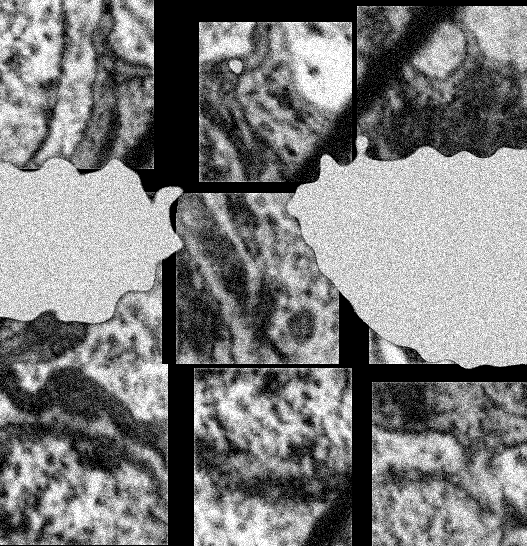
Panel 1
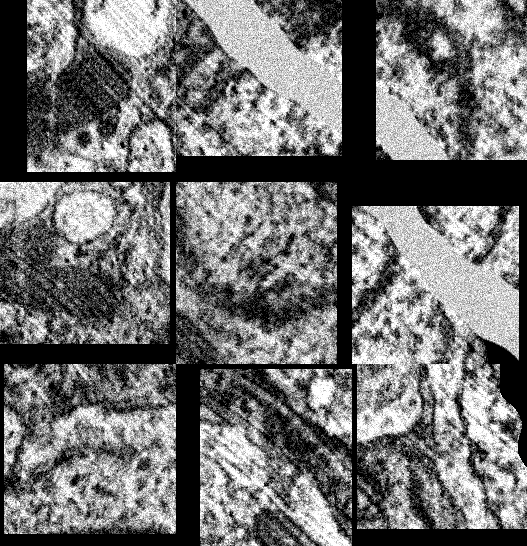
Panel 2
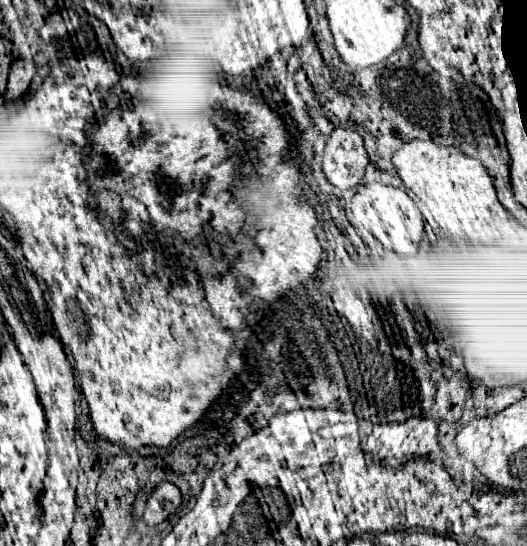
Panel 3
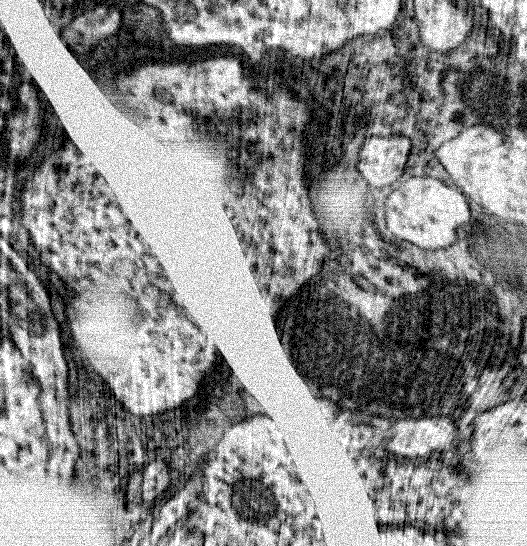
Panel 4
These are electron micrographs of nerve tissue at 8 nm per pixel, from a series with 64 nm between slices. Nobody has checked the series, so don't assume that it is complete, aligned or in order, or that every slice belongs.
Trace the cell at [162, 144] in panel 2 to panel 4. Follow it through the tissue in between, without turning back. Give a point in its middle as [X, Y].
[383, 161]

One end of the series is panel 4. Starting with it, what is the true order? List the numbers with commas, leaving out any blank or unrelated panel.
4, 3, 1, 2

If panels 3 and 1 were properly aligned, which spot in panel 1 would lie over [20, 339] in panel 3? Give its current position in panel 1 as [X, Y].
[234, 349]

